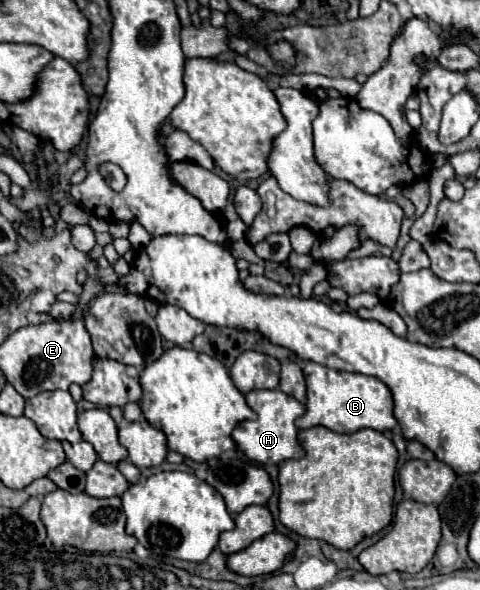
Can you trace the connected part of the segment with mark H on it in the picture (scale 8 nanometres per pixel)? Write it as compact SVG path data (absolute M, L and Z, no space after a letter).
M252 390L246 394L248 406L256 412L256 420L246 420L234 428L236 446L254 462L280 464L290 458L302 458L306 452L298 444L298 428L294 420L306 412L306 406L282 390Z

